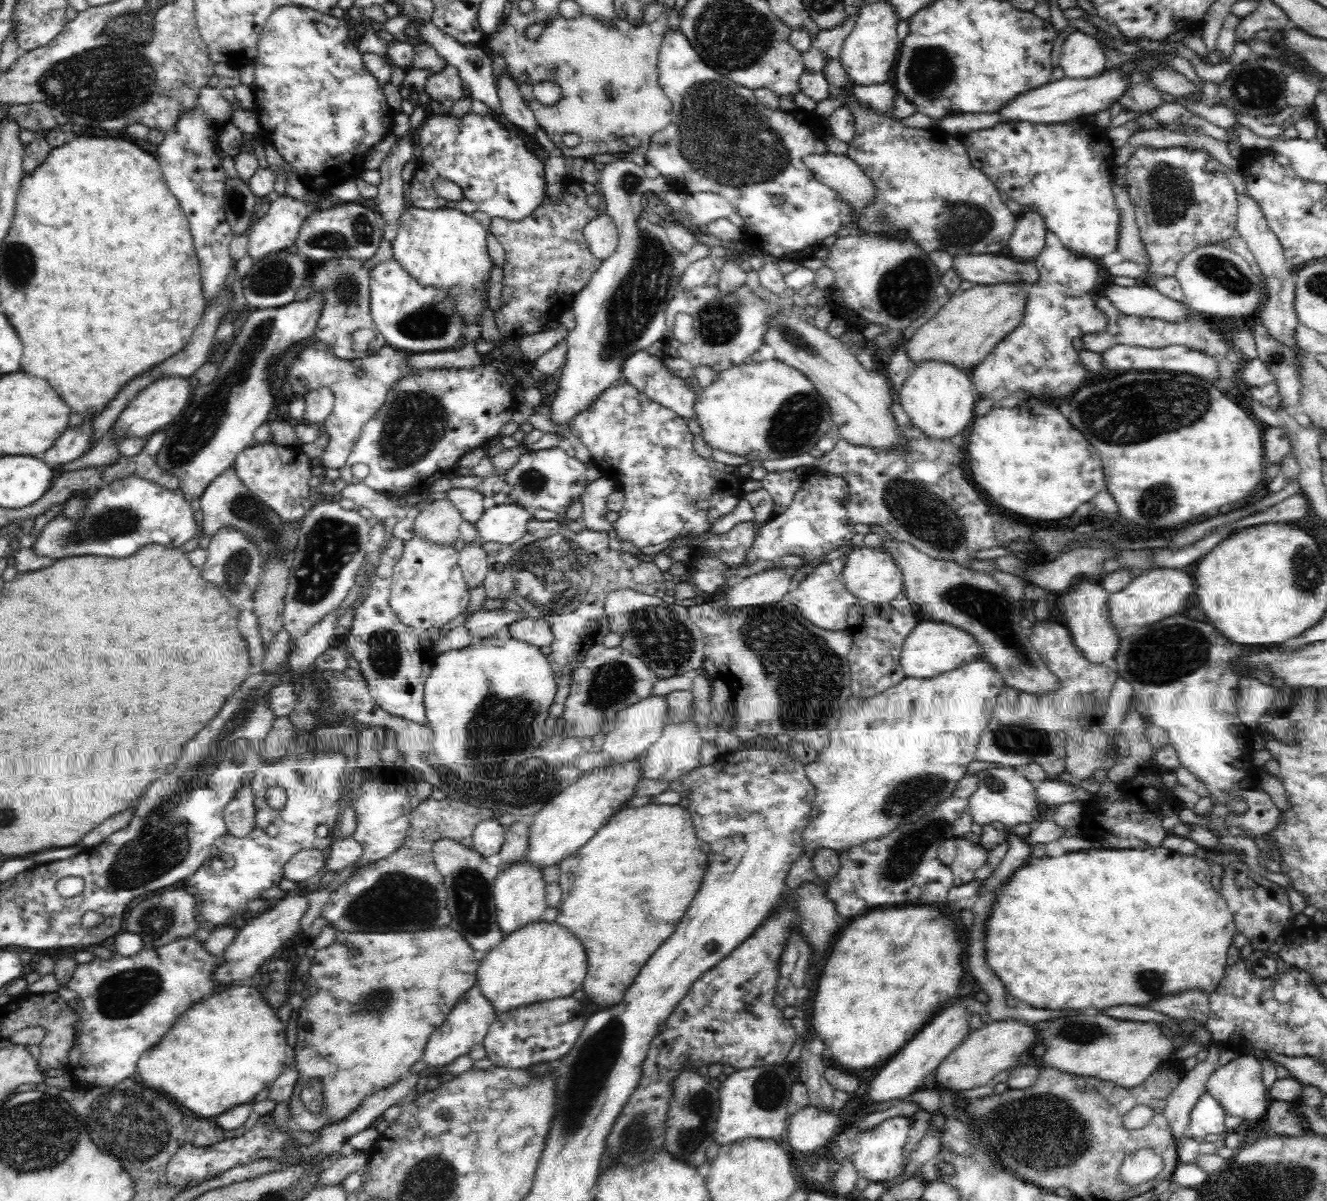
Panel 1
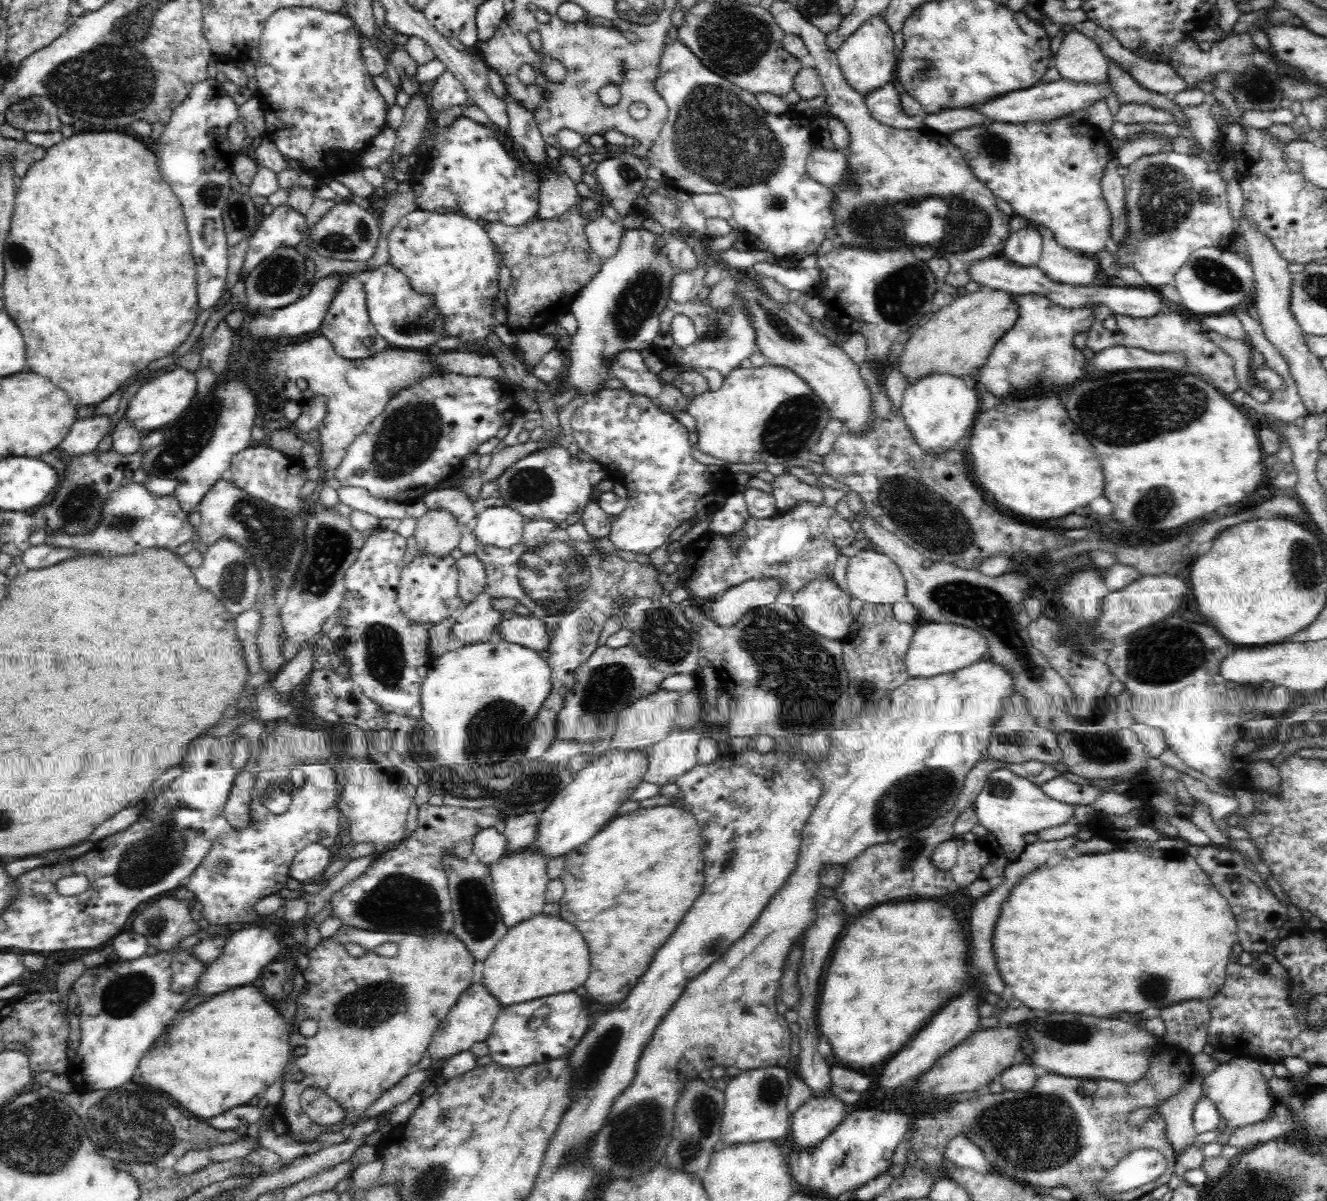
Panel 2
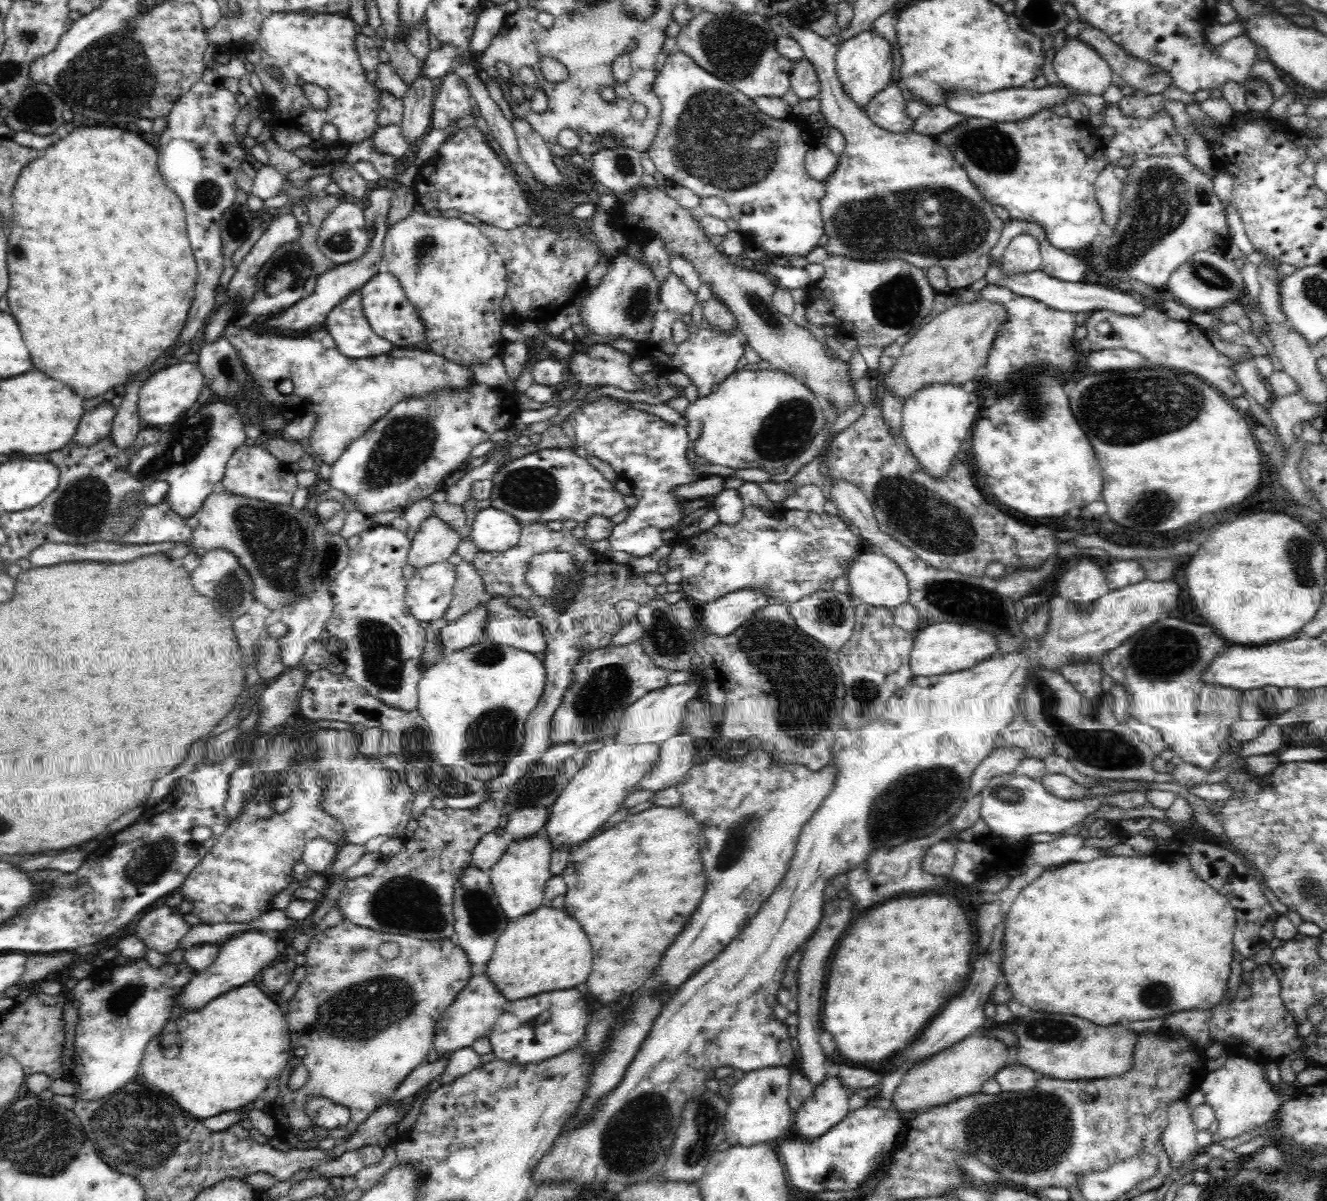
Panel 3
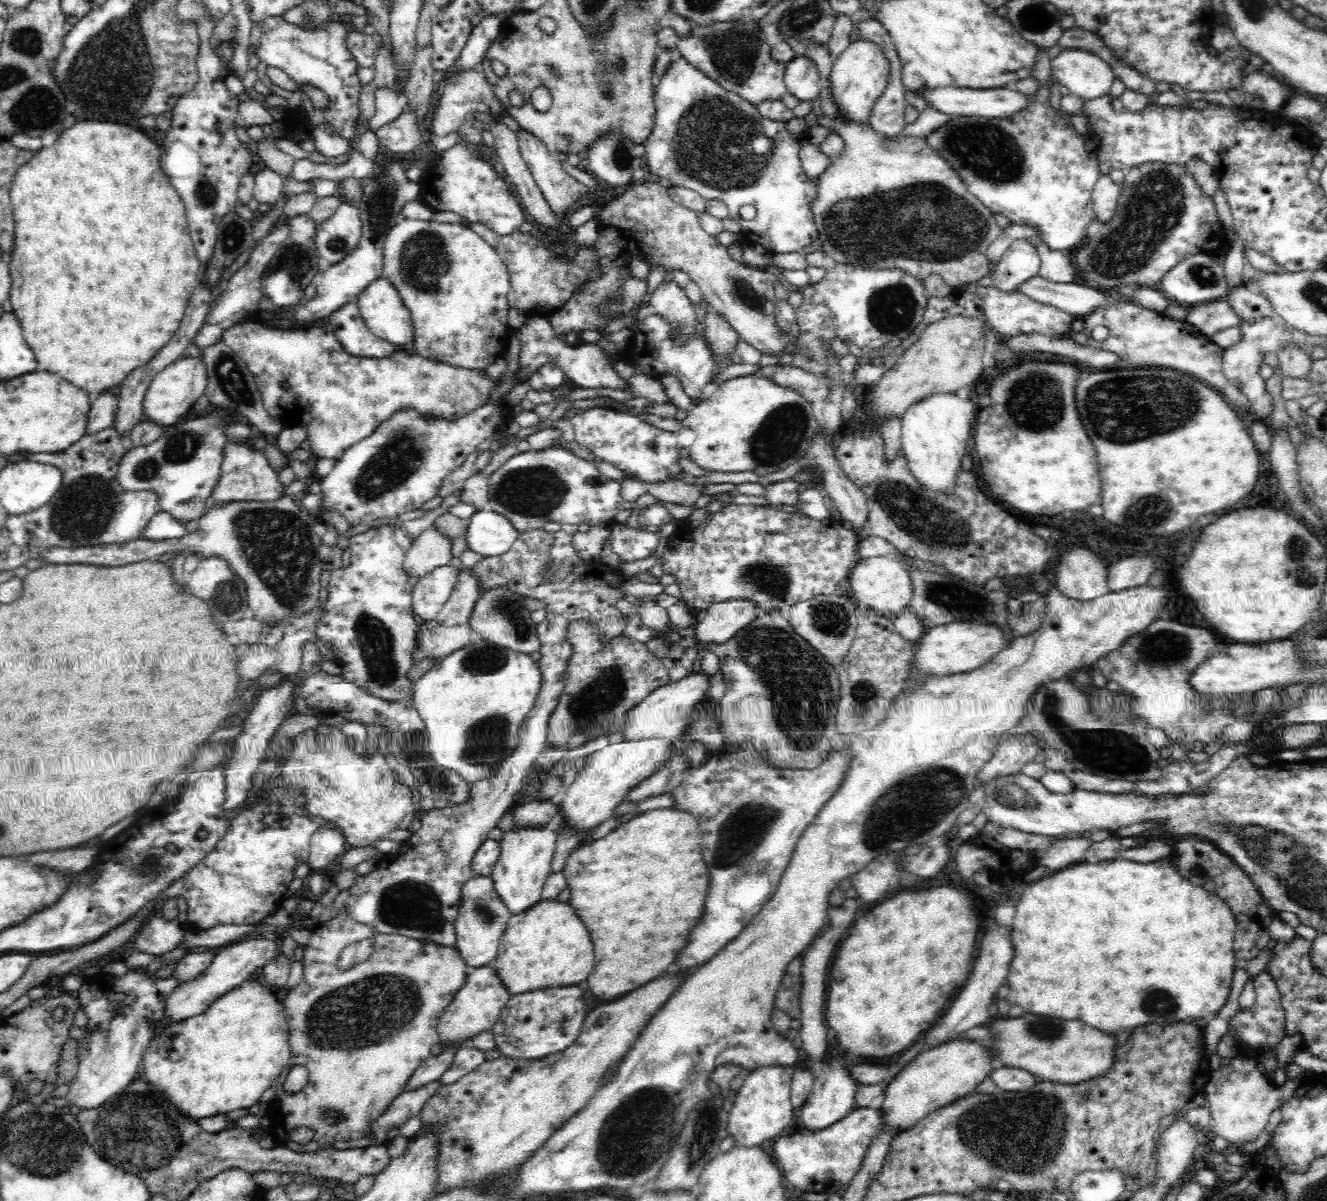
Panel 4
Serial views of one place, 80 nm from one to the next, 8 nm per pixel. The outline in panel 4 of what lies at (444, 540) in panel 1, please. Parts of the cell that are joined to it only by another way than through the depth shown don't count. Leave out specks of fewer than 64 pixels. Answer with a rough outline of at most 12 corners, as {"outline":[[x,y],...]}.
{"outline":[[433,525],[411,541],[403,569],[422,578],[448,565],[452,540]]}

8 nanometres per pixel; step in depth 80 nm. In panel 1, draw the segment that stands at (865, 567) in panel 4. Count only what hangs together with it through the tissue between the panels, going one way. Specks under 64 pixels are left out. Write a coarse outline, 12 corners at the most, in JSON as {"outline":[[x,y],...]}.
{"outline":[[858,547],[840,574],[862,602],[891,602],[903,574],[879,547]]}

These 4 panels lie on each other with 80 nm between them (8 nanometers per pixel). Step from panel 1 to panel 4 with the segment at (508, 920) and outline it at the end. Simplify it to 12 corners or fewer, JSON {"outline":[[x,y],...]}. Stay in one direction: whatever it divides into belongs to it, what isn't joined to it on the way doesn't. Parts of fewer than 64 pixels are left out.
{"outline":[[553,825],[500,832],[490,877],[513,915],[541,900]]}

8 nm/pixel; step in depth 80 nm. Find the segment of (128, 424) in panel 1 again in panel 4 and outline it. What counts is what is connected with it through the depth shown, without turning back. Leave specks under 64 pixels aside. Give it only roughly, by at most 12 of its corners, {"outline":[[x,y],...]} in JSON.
{"outline":[[201,357],[176,359],[156,374],[144,420],[164,428],[192,416],[207,387]]}

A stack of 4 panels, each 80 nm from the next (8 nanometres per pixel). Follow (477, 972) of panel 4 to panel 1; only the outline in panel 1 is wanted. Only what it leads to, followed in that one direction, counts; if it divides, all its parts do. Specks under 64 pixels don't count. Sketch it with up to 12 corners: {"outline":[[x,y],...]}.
{"outline":[[475,984],[428,1038],[426,1066],[480,1044],[497,1018]]}

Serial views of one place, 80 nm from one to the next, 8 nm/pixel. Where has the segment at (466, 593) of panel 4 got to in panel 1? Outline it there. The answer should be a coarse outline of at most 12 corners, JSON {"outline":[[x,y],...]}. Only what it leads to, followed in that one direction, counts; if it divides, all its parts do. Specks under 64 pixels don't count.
{"outline":[[476,538],[459,552],[459,567],[470,590],[483,584],[487,556]]}

